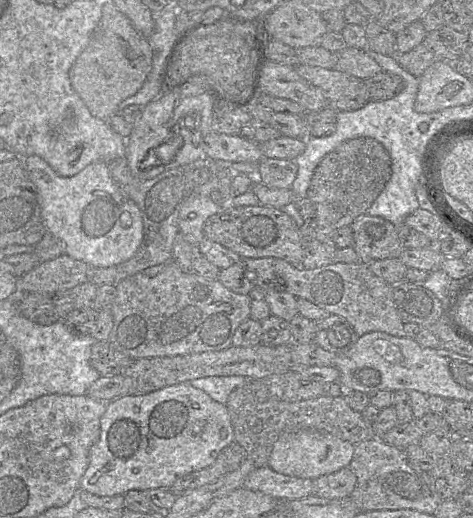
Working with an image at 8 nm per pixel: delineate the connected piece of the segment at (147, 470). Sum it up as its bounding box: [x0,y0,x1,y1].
[79,382,234,496]

